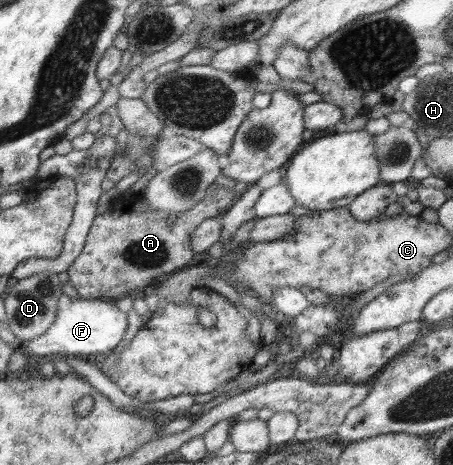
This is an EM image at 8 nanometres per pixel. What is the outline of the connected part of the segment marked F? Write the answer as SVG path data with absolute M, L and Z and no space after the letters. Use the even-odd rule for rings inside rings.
M62 293L57 300L56 317L40 336L21 345L33 363L43 360L48 354L96 354L102 358L122 340L126 332L126 313L122 312L111 300L72 298Z

